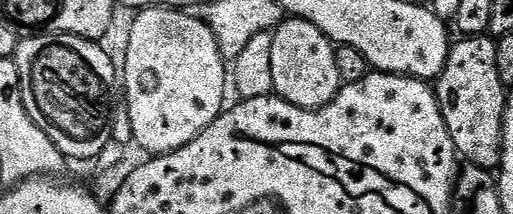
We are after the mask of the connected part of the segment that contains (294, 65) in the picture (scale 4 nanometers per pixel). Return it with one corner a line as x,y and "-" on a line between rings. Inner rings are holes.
289,16
272,33
274,39
274,90
285,101
303,109
326,107
338,95
341,87
336,62
337,46
322,31
306,19

